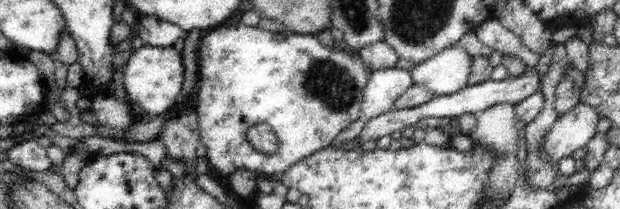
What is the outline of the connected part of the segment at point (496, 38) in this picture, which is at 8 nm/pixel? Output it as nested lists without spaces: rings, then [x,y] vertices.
[[[496,17],[480,23],[474,34],[485,47],[497,50],[505,56],[518,57],[529,68],[538,64],[540,55],[525,47],[519,36],[505,28]]]

